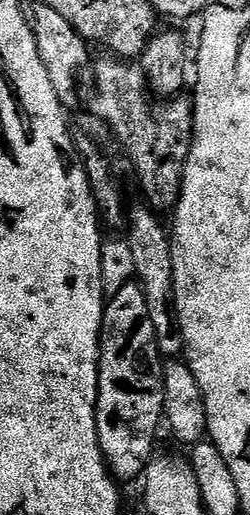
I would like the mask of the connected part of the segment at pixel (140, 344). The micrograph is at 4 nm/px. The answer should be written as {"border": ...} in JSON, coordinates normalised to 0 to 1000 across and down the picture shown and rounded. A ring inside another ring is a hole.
{"border":[[[528,544],[508,548],[464,571],[440,573],[424,581],[412,598],[408,645],[396,654],[396,718],[392,718],[392,777],[380,794],[380,814],[388,816],[392,860],[404,862],[412,889],[428,897],[432,913],[472,932],[532,932],[584,915],[584,907],[608,895],[620,866],[620,847],[628,835],[652,819],[652,784],[656,784],[656,734],[652,715],[656,701],[636,682],[636,670],[624,664],[624,641],[612,637],[612,625],[596,621],[596,590],[580,590],[580,567],[552,546]]]}

